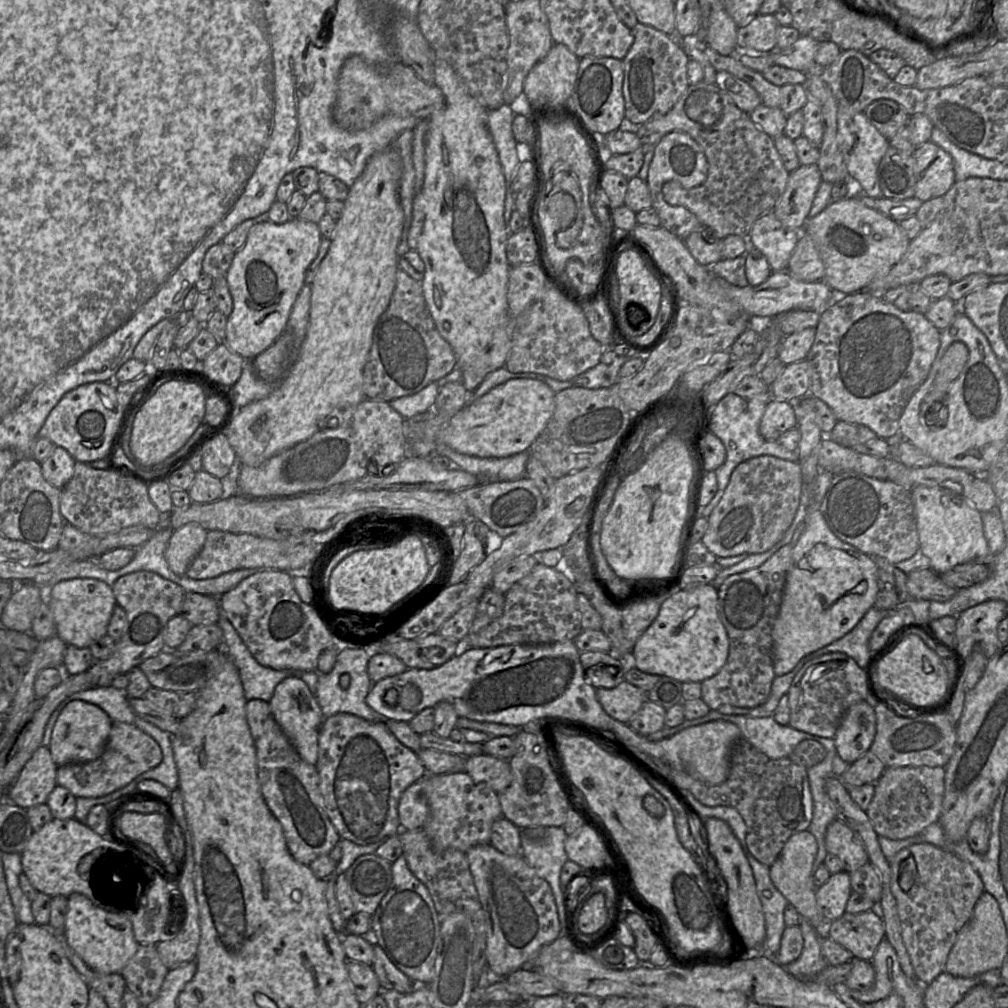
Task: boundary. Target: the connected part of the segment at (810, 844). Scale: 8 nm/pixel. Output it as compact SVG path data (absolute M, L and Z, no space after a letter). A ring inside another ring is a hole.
M808 830L793 834L785 843L780 854L769 867L769 876L774 886L793 905L802 920L806 920L816 931L824 933L829 922L825 920L817 905L813 881L812 866L816 858L818 845L815 837Z

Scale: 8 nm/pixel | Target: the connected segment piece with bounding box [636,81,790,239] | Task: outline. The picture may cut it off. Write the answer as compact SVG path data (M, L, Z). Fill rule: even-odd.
M703 81L689 85L667 113L654 115L639 125L636 135L643 146L655 146L672 131L687 133L702 147L708 163L708 173L704 183L692 189L683 188L676 180L667 181L662 187L665 201L672 206L687 208L696 216L700 225L711 228L720 239L733 234L749 238L754 222L764 213L773 211L785 191L790 174L783 165L774 139L758 128L749 114L739 109L725 91L716 84Z

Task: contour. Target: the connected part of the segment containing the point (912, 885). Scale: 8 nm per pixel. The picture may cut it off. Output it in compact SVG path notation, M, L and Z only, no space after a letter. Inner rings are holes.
M930 843L914 844L900 850L890 867L891 892L896 900L901 935L914 968L914 978L928 986L945 970L948 955L959 932L971 919L974 907L985 891L984 885L971 864Z

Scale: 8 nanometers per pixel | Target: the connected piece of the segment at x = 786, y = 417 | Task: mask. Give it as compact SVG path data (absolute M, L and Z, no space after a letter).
M772 398L762 416L759 432L764 439L777 441L781 434L797 426L796 405Z

